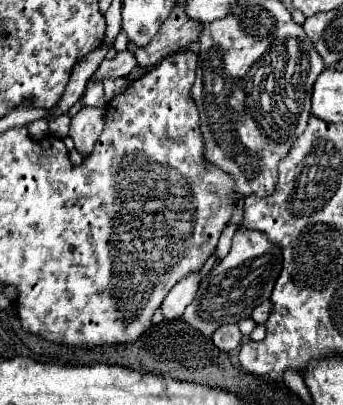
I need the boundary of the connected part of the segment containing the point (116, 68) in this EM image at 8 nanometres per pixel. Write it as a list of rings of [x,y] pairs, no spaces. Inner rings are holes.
[[[124,50],[124,52],[118,52],[118,56],[116,56],[114,60],[104,60],[104,62],[102,62],[102,72],[104,72],[106,76],[114,76],[114,78],[118,78],[118,76],[128,76],[128,74],[134,70],[136,64],[138,64],[138,62],[136,62],[134,54],[128,52],[128,50]]]

